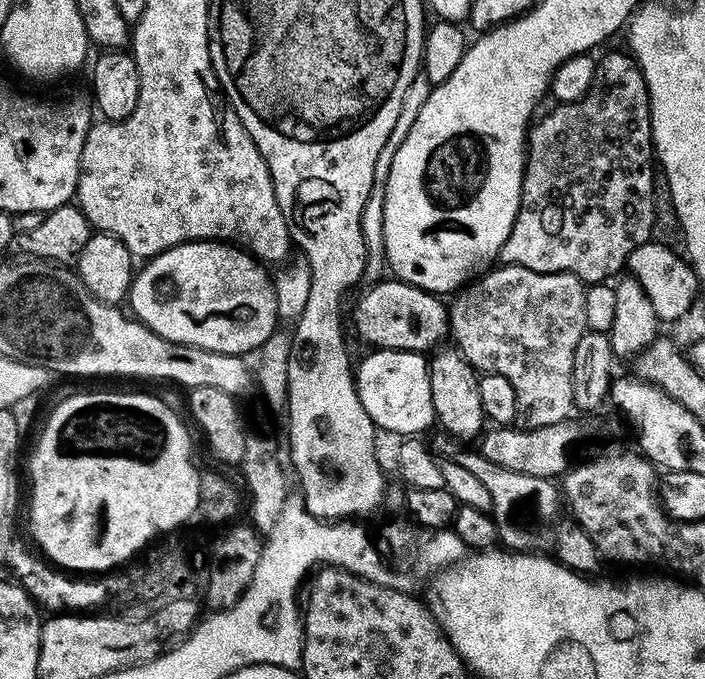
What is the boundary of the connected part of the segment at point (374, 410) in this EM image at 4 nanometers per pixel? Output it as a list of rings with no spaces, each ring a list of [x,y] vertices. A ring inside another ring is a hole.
[[[389,348],[372,350],[369,353],[369,356],[361,364],[358,364],[354,372],[356,393],[366,414],[370,414],[377,429],[384,431],[385,428],[388,432],[397,432],[400,438],[416,438],[424,434],[420,432],[426,431],[431,424],[437,423],[430,374],[428,373],[429,357],[418,352],[395,352]]]

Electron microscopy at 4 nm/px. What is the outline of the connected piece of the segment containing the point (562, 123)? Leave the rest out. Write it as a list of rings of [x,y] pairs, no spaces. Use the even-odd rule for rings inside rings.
[[[627,51],[624,52],[608,52],[604,57],[599,57],[596,73],[592,79],[592,89],[581,100],[575,100],[572,104],[557,103],[553,112],[546,113],[540,121],[537,119],[531,125],[530,135],[526,141],[526,167],[520,191],[520,209],[514,226],[498,253],[499,259],[502,258],[504,264],[517,264],[519,268],[529,268],[535,272],[569,272],[584,281],[585,285],[592,286],[610,279],[619,268],[623,269],[628,263],[628,255],[638,246],[649,243],[653,239],[652,223],[656,220],[656,204],[652,201],[652,195],[656,192],[656,176],[652,173],[654,145],[652,113],[648,106],[648,87],[644,75],[636,64],[636,57]]]

